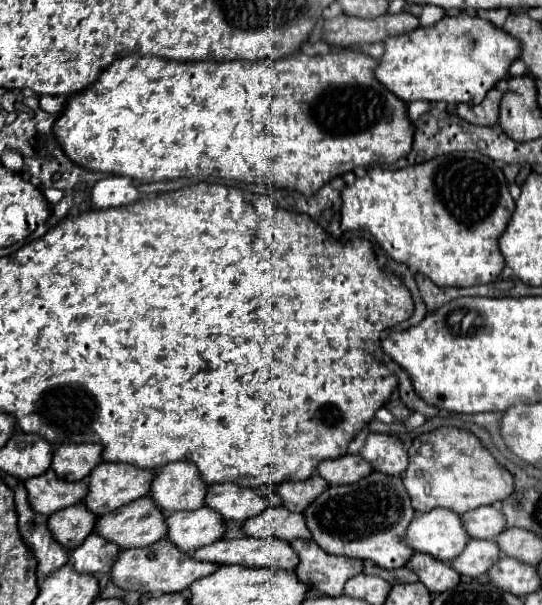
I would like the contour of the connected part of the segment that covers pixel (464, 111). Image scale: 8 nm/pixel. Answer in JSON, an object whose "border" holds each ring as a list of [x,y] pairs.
{"border":[[[493,88],[493,90],[489,90],[489,94],[485,96],[485,100],[481,104],[459,104],[457,114],[469,124],[495,126],[499,122],[501,98],[503,98],[503,92]]]}

